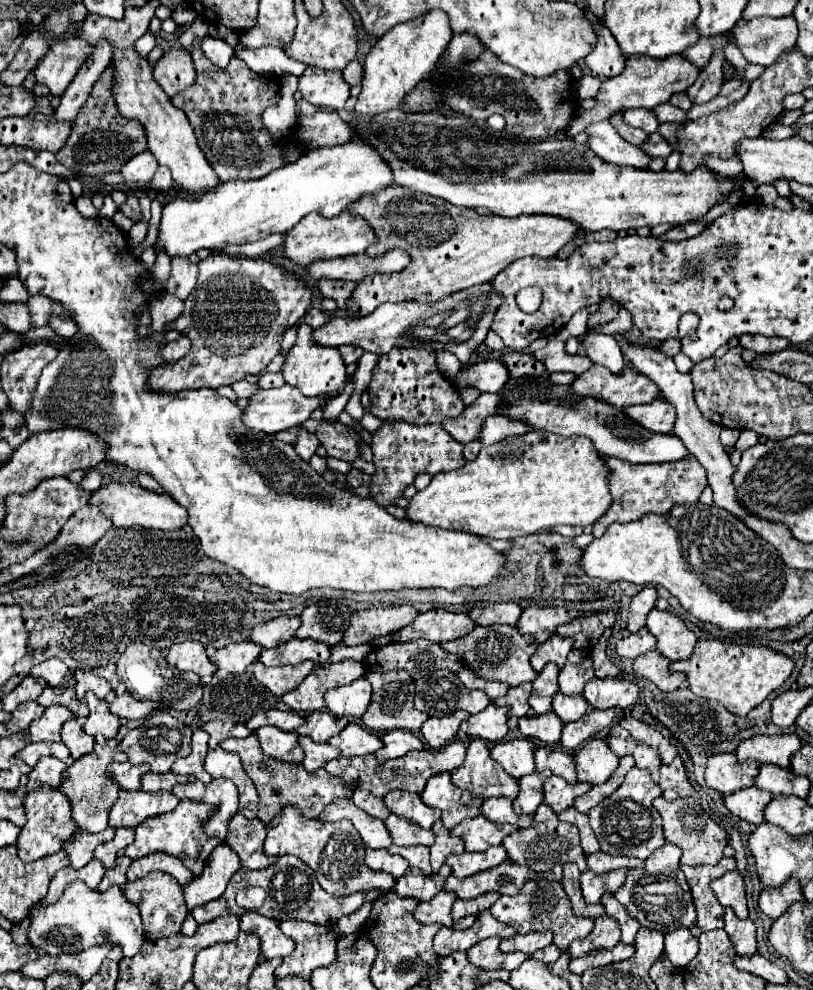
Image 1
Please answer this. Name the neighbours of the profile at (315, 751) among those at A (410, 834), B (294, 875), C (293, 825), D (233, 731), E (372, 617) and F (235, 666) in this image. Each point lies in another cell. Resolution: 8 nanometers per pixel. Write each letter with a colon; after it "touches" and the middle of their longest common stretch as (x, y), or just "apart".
A: apart
B: apart
C: apart
D: apart
E: apart
F: apart

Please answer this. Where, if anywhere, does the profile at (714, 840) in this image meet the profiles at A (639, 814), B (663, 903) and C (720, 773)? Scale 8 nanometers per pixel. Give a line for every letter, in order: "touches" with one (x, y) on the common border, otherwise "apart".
A: touches (660, 817)
B: touches (678, 847)
C: apart

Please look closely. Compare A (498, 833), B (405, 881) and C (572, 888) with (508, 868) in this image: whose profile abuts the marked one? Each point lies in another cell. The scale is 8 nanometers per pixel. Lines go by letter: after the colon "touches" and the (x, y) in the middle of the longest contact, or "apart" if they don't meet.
A: apart
B: touches (446, 879)
C: apart

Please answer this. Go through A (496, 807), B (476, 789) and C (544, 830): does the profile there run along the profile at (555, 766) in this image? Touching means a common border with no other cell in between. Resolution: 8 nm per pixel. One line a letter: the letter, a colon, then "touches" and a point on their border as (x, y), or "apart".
A: apart
B: apart
C: apart

